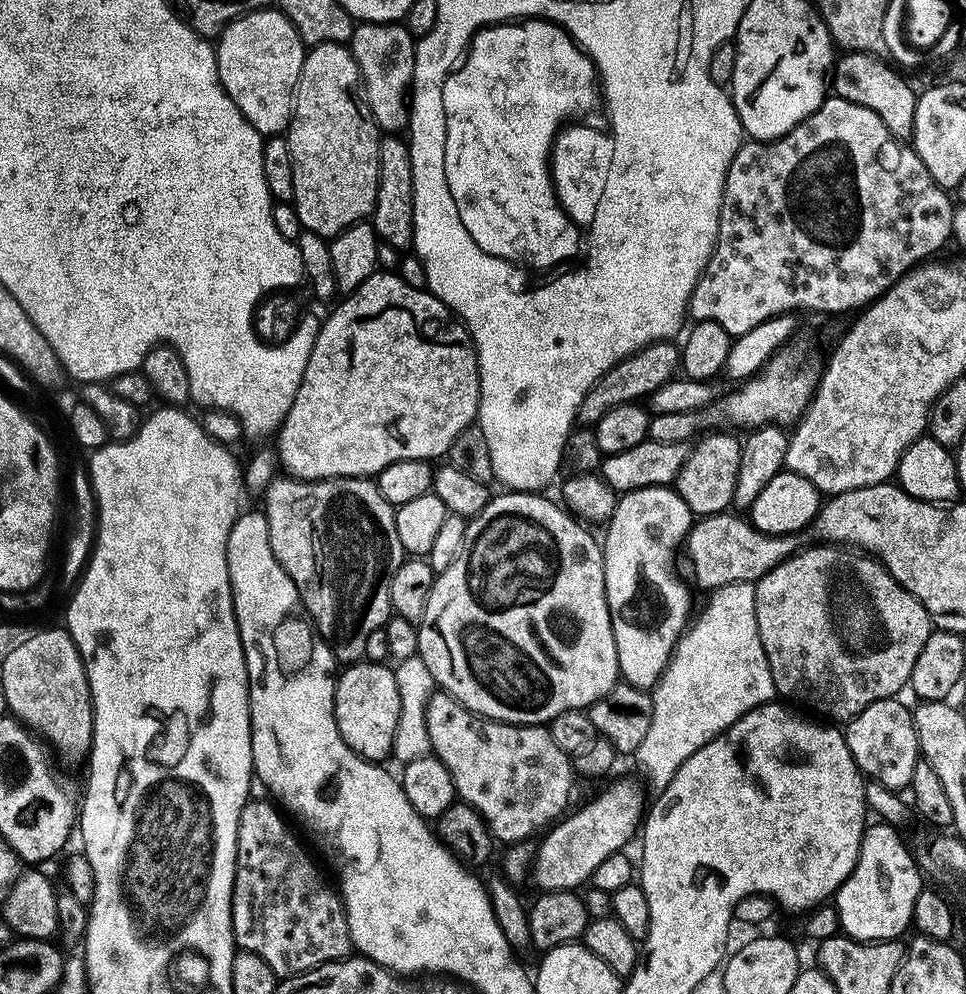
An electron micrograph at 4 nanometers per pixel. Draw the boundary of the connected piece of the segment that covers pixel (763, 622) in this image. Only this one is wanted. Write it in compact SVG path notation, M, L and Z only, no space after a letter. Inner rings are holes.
M816 546L820 548L805 547L803 551L788 560L783 560L774 570L767 572L761 580L755 581L756 586L756 617L758 618L758 634L762 638L762 650L766 654L766 662L770 666L770 674L774 678L774 686L777 693L785 701L797 700L800 704L805 704L808 708L813 708L816 712L821 712L821 717L832 722L847 722L854 719L870 702L893 699L900 691L905 691L906 685L912 679L914 662L918 662L918 654L922 654L922 646L926 646L926 638L934 630L928 612L884 569L879 560L867 555L857 554L852 550L841 550L836 546ZM841 576L844 580L849 580L852 584L836 585L835 580Z

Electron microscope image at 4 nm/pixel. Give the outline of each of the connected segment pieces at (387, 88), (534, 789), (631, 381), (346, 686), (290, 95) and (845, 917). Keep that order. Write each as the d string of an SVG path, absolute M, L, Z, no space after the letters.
M357 23L352 29L350 47L360 67L362 95L376 124L385 133L400 134L408 127L410 115L410 89L416 40L403 23Z
M433 691L426 706L426 728L430 734L430 749L441 760L456 787L456 795L464 800L488 823L488 831L505 845L528 842L532 835L543 833L569 811L574 769L569 753L554 742L547 727L534 724L504 724L501 720L488 720L470 711L450 693Z
M656 341L647 347L621 360L610 371L605 372L593 385L591 390L582 398L576 408L576 424L580 426L595 426L606 410L614 410L614 406L622 406L639 401L636 392L649 396L658 387L669 382L677 373L680 364L679 347L671 341Z
M357 662L347 665L336 677L334 690L334 718L340 736L364 760L384 762L392 756L394 738L398 730L398 718L402 710L402 698L398 694L395 671L384 662Z
M269 6L239 16L218 33L214 47L220 84L246 122L264 138L283 133L292 120L296 83L306 51L304 40L287 14Z
M872 822L864 829L858 850L858 862L852 873L836 891L834 906L838 910L840 931L851 940L894 940L909 930L914 904L926 882L920 877L920 868L904 845L897 829L891 824Z

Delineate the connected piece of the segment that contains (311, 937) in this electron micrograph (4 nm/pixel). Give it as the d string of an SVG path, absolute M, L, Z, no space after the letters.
M249 799L242 810L240 821L238 822L236 873L234 874L234 886L232 887L232 939L237 949L250 954L258 954L258 958L262 958L270 966L270 970L276 972L277 977L283 978L294 976L298 972L309 972L310 969L317 968L323 964L329 964L332 960L345 959L353 951L353 947L350 930L348 929L348 919L344 913L344 902L340 899L339 891L333 885L332 888L328 885L327 878L320 873L319 866L312 861L311 854L304 849L303 842L292 833L291 826L284 821L285 813L271 799L268 800Z

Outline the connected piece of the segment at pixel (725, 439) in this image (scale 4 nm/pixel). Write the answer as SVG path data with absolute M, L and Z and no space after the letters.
M716 430L711 434L701 435L695 441L697 444L691 445L686 462L676 476L676 493L680 495L682 502L686 502L690 511L700 518L725 511L736 499L742 444L732 436L723 436L722 432Z

